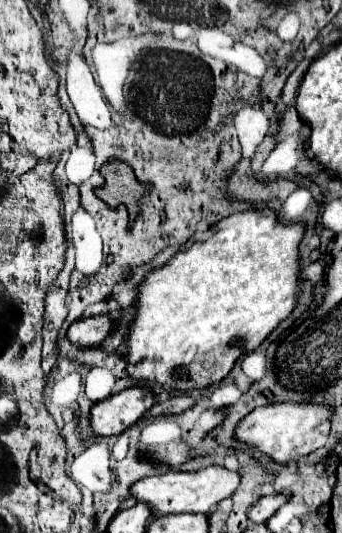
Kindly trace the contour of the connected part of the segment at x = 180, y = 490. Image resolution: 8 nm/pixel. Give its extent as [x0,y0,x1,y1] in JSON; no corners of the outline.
[131,465,241,515]

